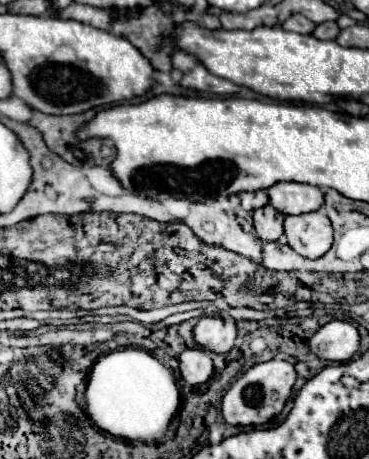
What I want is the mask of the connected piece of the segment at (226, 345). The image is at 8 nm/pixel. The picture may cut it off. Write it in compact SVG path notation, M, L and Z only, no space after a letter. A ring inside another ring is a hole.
M220 316L202 317L194 327L194 341L208 351L228 353L234 347L237 325L234 320L226 323Z

